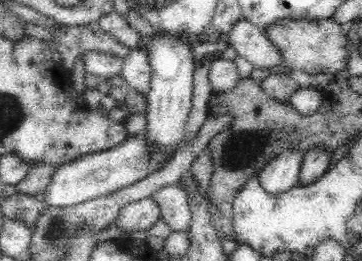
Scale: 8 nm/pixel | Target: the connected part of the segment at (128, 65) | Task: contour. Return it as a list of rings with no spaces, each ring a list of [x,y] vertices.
[[[131,49],[122,59],[120,76],[124,83],[132,86],[141,97],[147,97],[151,91],[151,67],[145,51]]]

